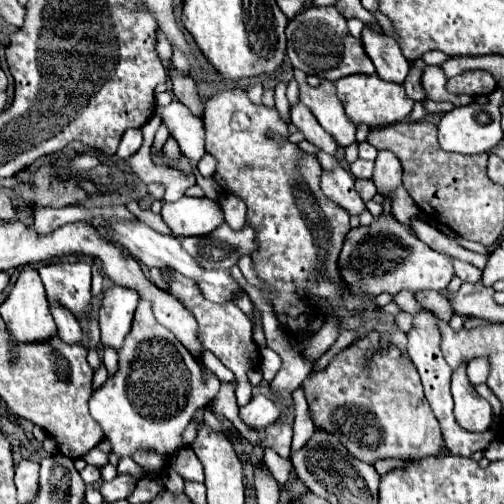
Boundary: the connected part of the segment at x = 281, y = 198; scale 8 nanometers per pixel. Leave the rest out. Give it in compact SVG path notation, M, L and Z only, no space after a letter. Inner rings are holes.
M227 88L227 90L221 90L221 92L213 94L213 96L205 102L203 126L205 126L205 152L211 154L211 156L217 160L217 174L219 174L219 176L223 178L223 182L225 182L225 192L227 192L227 194L233 194L233 196L237 196L237 198L241 198L241 200L247 204L247 226L253 226L253 228L255 228L255 234L257 234L257 236L255 236L257 250L251 252L253 270L255 270L255 276L257 276L257 280L259 280L259 284L261 284L259 290L261 290L261 294L269 300L269 304L271 304L271 308L273 308L273 314L277 316L281 328L283 328L287 334L293 334L293 336L297 336L297 334L311 334L311 332L315 332L315 330L311 328L313 318L321 318L323 324L325 324L329 318L337 318L337 322L339 322L339 332L349 332L349 330L351 330L351 332L357 332L357 340L365 338L369 332L379 332L379 334L381 334L381 346L393 344L393 346L397 346L399 350L405 352L405 350L407 350L407 332L403 332L403 330L397 326L395 316L393 316L393 314L385 314L385 312L375 304L375 298L373 298L373 296L369 296L369 294L365 294L365 296L355 296L355 292L353 292L349 286L345 286L345 282L341 280L341 274L339 274L339 268L337 268L337 260L339 260L339 252L341 252L343 240L345 240L345 236L347 236L347 232L349 232L349 228L351 228L351 226L349 226L349 214L347 214L343 208L337 208L337 204L333 204L331 200L325 200L325 194L321 192L321 186L319 186L319 184L321 184L321 172L323 172L323 168L321 168L317 156L307 154L307 152L303 152L297 144L289 142L287 122L279 116L277 108L267 108L267 106L263 106L263 104L253 104L253 102L249 100L249 96L247 96L245 90ZM269 130L273 132L273 136L267 136Z

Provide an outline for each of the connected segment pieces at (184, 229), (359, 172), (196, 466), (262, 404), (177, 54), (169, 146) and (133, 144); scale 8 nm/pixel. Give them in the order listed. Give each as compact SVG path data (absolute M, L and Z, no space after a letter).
M183 196L177 202L163 202L161 216L179 238L209 234L223 222L223 212L213 200L189 196Z
M357 160L351 164L351 172L355 178L371 178L373 176L373 162L367 160Z
M191 446L181 448L173 460L171 460L171 468L175 472L179 472L179 476L183 480L193 480L193 482L203 482L203 464L199 462L199 458L195 456L195 452L191 450Z
M255 394L251 398L251 402L243 408L239 408L239 416L245 424L249 426L267 426L267 424L273 424L281 418L281 408L271 400L267 398L265 394Z
M173 46L173 55L172 55L172 60L173 60L173 65L177 73L182 74L182 75L187 75L189 74L189 64L187 62L187 59L177 48L177 46Z
M169 138L167 142L165 142L165 146L163 146L163 156L169 160L169 168L175 168L177 166L177 162L179 162L179 158L181 158L181 150L179 150L179 146L177 146L177 142L173 140L173 138Z
M129 130L129 132L125 132L125 136L121 138L119 148L117 148L117 158L127 160L131 154L135 154L139 150L141 142L143 142L141 130Z

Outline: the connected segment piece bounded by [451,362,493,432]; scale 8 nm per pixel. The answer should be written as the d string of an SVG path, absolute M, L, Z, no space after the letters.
M463 362L457 372L452 373L451 394L455 400L455 418L461 428L471 432L485 432L491 426L491 404L483 400L473 384L467 380L467 362Z

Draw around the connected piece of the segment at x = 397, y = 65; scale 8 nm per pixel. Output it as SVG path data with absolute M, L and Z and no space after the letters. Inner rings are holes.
M365 28L361 34L361 42L363 42L367 56L375 64L379 78L385 82L403 84L405 76L409 74L411 64L405 60L405 56L397 48L397 44L393 44L393 38L387 38L387 36L383 38L379 34L375 36L373 32L369 32Z

